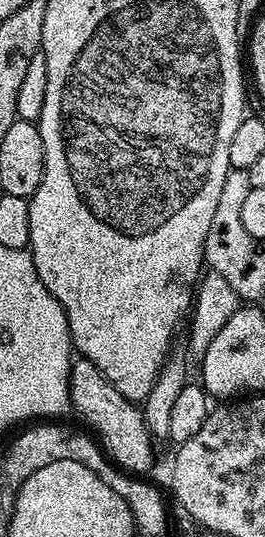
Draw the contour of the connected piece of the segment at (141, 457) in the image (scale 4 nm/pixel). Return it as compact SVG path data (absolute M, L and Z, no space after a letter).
M80 357L74 358L73 368L69 371L69 402L72 410L78 411L87 422L90 423L92 434L99 440L104 452L118 468L124 469L129 473L145 473L145 470L153 463L153 443L154 436L150 435L145 424L145 412L134 400L123 397L115 385L111 385L95 369L95 365L89 359Z

